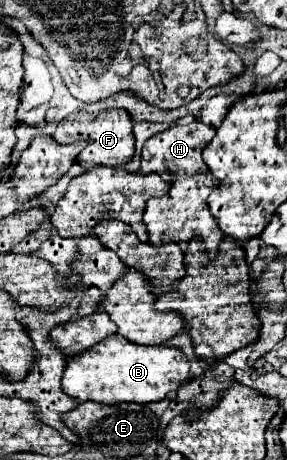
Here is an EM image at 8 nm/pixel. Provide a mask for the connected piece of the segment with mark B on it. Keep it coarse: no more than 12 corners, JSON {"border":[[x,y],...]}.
{"border":[[110,335],[68,359],[78,401],[152,403],[190,373],[180,349]]}

